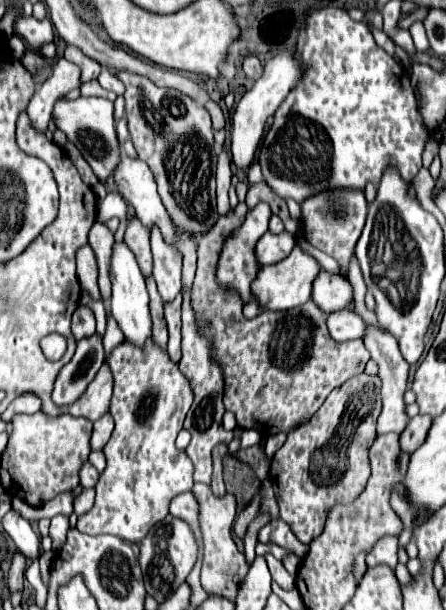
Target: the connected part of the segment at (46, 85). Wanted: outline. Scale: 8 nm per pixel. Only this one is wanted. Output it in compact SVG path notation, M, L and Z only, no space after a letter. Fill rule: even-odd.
M60 57L54 63L52 77L46 79L36 89L36 93L32 95L32 99L28 103L26 111L28 111L34 127L40 131L46 131L58 97L64 97L68 91L72 91L76 87L80 87L78 85L78 67L68 63L64 57Z

